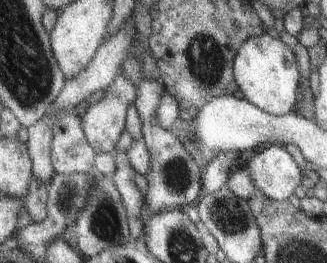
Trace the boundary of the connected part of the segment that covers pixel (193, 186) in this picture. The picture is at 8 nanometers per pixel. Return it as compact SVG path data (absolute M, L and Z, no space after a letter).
M143 81L139 85L139 98L136 107L144 122L143 140L153 157L153 166L146 175L149 181L147 195L152 213L162 213L167 209L181 209L196 205L203 196L204 168L195 158L185 142L174 129L160 127L155 122L155 113L160 107L163 95L166 93L164 82Z

